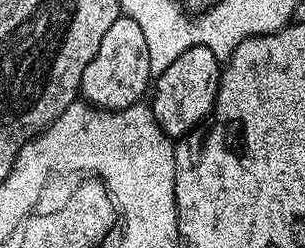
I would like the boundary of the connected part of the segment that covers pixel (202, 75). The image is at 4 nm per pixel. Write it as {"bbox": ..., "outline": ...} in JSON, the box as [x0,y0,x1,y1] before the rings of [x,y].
{"bbox":[148,46,222,140],"outline":[[[197,46],[196,48],[188,48],[188,52],[184,52],[172,65],[164,68],[162,74],[153,79],[152,94],[154,90],[154,99],[149,99],[148,105],[154,113],[156,124],[171,140],[179,140],[178,138],[184,137],[189,130],[196,129],[202,121],[205,123],[211,117],[214,101],[218,95],[218,85],[222,79],[222,71],[220,59],[208,48]]]}

